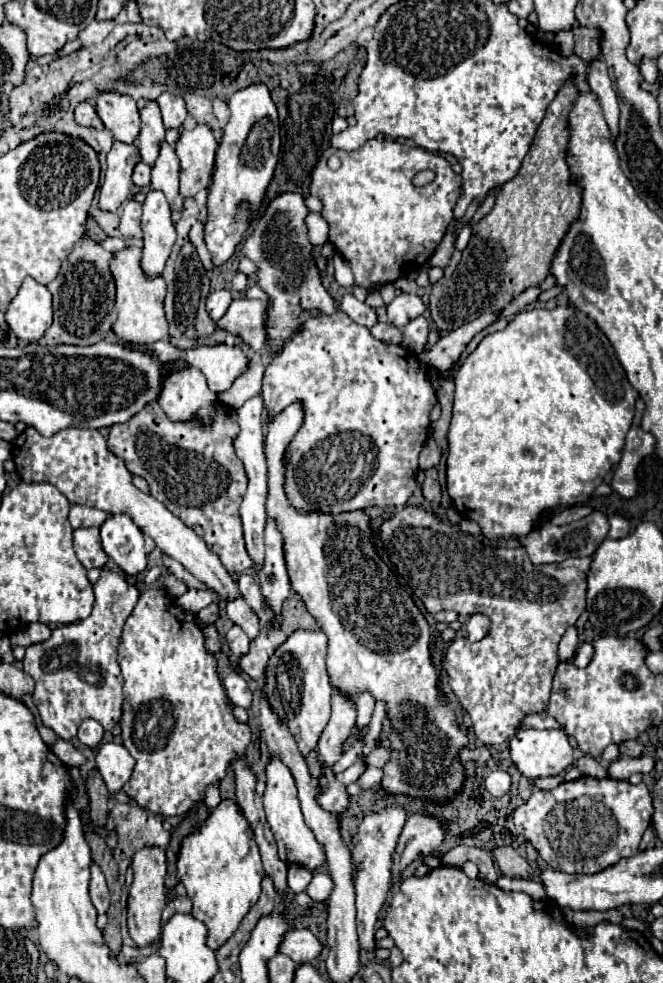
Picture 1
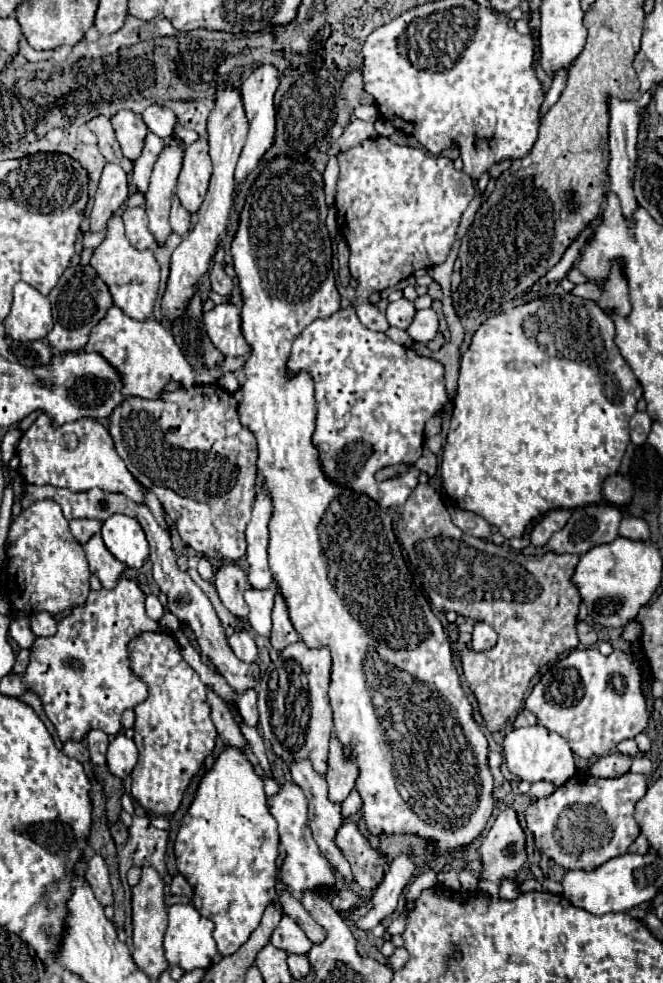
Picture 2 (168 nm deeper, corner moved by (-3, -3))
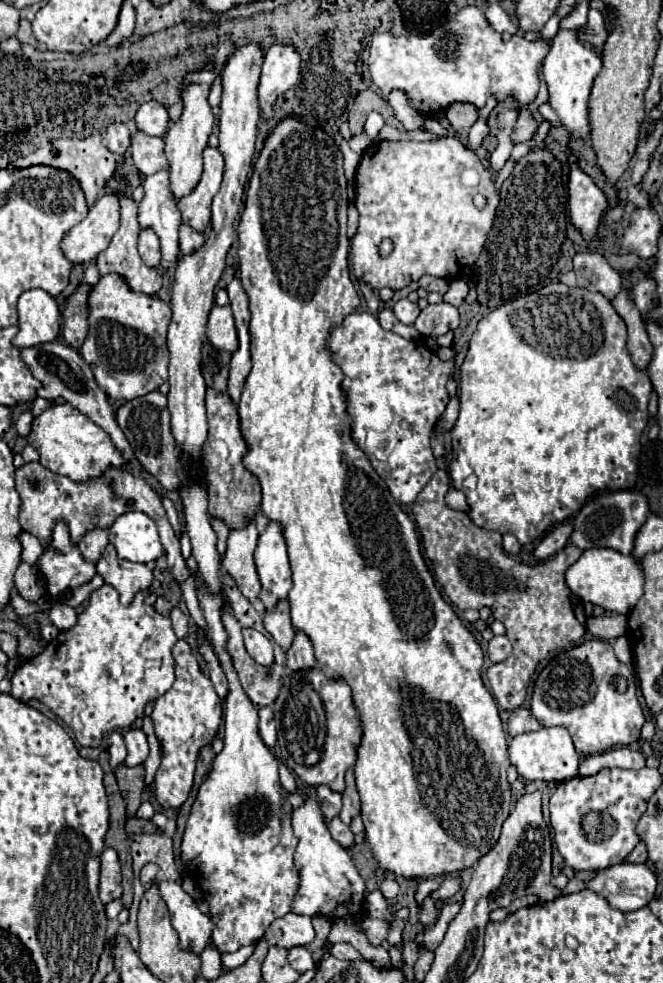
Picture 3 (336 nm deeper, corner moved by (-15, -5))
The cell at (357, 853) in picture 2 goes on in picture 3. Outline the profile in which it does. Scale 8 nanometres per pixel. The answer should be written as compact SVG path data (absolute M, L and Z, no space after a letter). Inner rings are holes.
M335 816L335 818L329 822L329 832L331 832L333 840L339 842L343 848L347 848L347 846L353 844L353 838L355 838L355 836L353 836L353 832L349 830L349 826L341 822L339 816Z

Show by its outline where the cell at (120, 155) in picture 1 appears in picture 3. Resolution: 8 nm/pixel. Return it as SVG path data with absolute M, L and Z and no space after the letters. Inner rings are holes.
M105 194L95 202L95 206L89 208L87 218L63 236L61 250L65 258L73 266L89 264L97 258L99 252L103 252L109 246L117 226L119 198L117 194Z

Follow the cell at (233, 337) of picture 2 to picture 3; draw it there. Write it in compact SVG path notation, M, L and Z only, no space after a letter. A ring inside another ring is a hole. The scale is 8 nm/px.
M213 306L207 324L207 340L215 350L237 350L237 330L231 314L231 306Z

